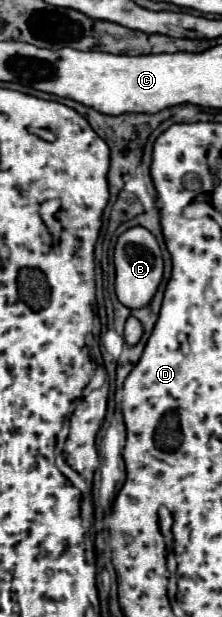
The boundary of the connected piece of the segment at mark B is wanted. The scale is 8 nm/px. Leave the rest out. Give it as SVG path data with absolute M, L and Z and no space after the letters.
M133 226L133 228L125 230L117 238L113 262L115 262L115 272L117 272L115 292L117 292L119 302L131 310L147 306L163 278L163 258L161 258L161 248L159 248L155 236L143 226Z

